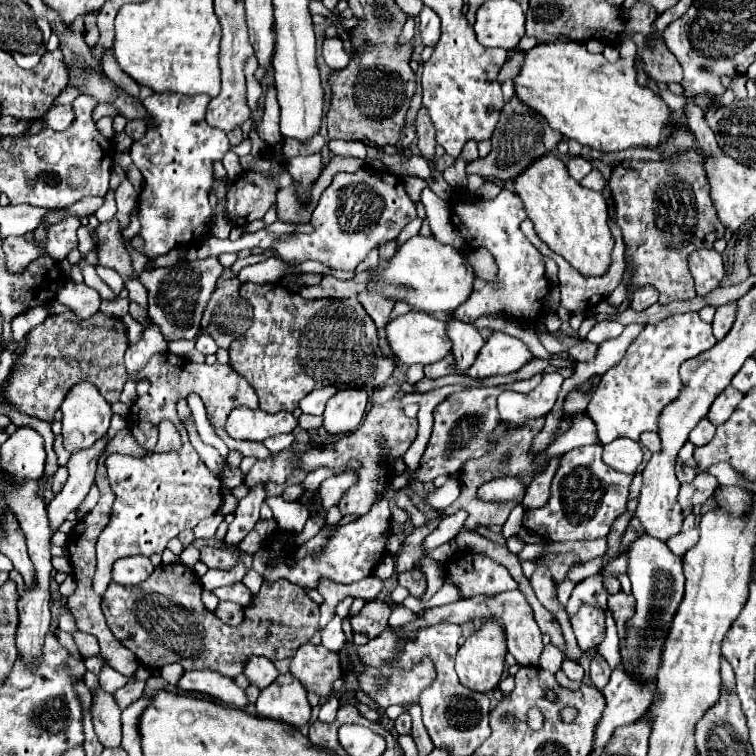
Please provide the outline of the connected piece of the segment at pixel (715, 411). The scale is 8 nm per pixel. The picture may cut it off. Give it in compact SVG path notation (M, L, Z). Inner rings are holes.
M727 386L727 388L719 394L719 398L711 404L707 418L709 418L713 424L725 422L725 420L733 414L733 410L735 410L737 404L741 402L741 398L743 398L743 394L741 394L737 388Z

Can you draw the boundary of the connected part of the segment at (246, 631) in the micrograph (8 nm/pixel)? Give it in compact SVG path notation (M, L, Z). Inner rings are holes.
M161 564L141 586L111 582L103 594L101 608L109 630L143 666L161 670L165 664L179 662L185 670L209 668L229 678L243 672L243 664L251 654L263 654L273 662L293 658L297 648L321 630L317 624L319 604L289 580L263 582L259 594L253 596L253 606L245 608L245 620L249 622L243 622L241 628L227 626L209 612L201 602L201 590L201 582L191 568Z

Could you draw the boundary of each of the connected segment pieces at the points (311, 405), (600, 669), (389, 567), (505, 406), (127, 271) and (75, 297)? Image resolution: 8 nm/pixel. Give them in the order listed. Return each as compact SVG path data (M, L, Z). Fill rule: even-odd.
M321 386L317 390L313 390L313 394L307 394L301 402L299 402L299 408L305 412L305 414L323 414L323 408L325 408L325 402L337 392L335 386Z
M597 652L593 658L591 658L591 680L593 680L593 686L595 688L605 688L605 684L609 682L609 676L611 676L611 668L607 666L605 658Z
M385 556L379 564L377 564L377 568L375 568L375 576L379 576L379 578L389 578L391 574L393 574L393 562L395 562L395 558L393 556Z
M559 372L543 374L543 382L529 394L515 390L503 390L497 400L499 414L505 422L521 424L533 418L548 414L557 402L559 390L563 386L563 376Z
M117 218L111 222L103 222L97 228L97 256L99 256L99 264L115 268L123 278L133 276L133 268L131 268L131 258L129 252L125 248L125 244L121 244L121 232L119 232L119 222Z
M69 280L57 292L57 302L67 306L77 318L91 318L99 312L101 296L97 294L97 290L85 286L83 282Z

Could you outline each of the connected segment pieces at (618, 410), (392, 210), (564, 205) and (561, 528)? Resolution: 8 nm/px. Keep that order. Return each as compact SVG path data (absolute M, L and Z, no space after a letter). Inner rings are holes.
M697 312L673 314L659 324L647 324L643 332L627 348L625 358L603 374L595 396L587 406L587 416L597 424L601 444L609 444L617 438L639 440L641 432L657 432L657 416L665 404L675 400L681 390L679 366L687 358L715 346L711 324L703 322Z
M363 166L359 172L353 172L353 174L341 172L333 178L329 190L321 194L321 200L313 210L311 224L315 230L311 234L285 236L283 240L277 240L277 236L267 234L267 230L261 230L251 234L249 248L273 246L285 262L297 264L297 266L307 260L317 260L335 270L355 270L357 264L365 260L371 248L397 238L399 232L415 216L417 216L415 204L407 196L403 180L399 176L387 170L375 170L371 166ZM331 188L337 188L337 190L333 190L331 194Z
M549 152L541 162L533 162L521 178L513 178L513 188L523 200L529 220L533 220L539 238L557 254L561 254L583 276L601 276L609 268L613 236L607 226L607 200L603 194L581 186L567 172L557 154Z
M599 446L575 448L561 456L551 482L551 496L545 506L525 510L523 528L547 540L597 540L605 538L613 520L627 510L631 476L609 468L601 460Z

